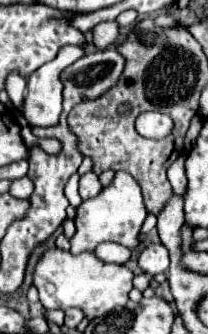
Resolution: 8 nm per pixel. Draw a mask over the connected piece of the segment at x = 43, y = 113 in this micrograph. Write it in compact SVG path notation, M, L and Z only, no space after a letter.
M66 45L60 49L54 61L42 65L34 75L28 77L28 93L24 99L22 115L32 127L52 127L58 123L62 113L62 81L60 73L64 67L84 55L82 47Z

